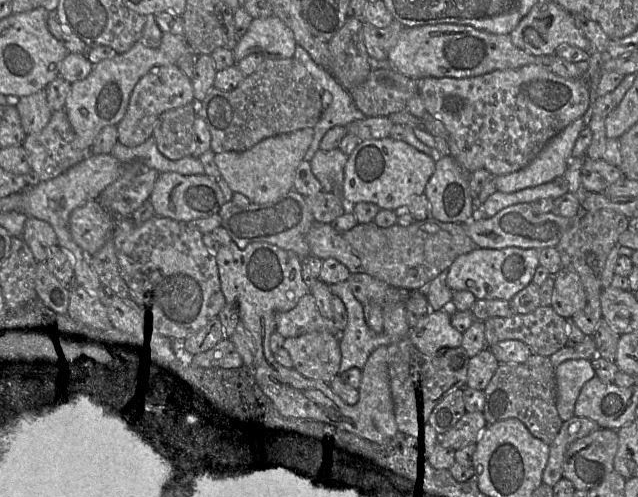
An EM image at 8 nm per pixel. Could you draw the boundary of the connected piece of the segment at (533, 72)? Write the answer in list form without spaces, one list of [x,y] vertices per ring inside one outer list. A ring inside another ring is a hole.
[[[529,64],[517,69],[495,70],[483,75],[460,79],[451,77],[426,77],[418,82],[419,94],[422,98],[426,111],[444,124],[445,128],[450,134],[450,155],[456,159],[456,161],[467,173],[473,173],[478,169],[486,169],[493,176],[500,176],[522,169],[536,157],[536,155],[552,137],[563,130],[575,119],[581,118],[590,104],[590,91],[583,77],[580,79],[566,79],[553,73],[548,68],[538,64]]]

